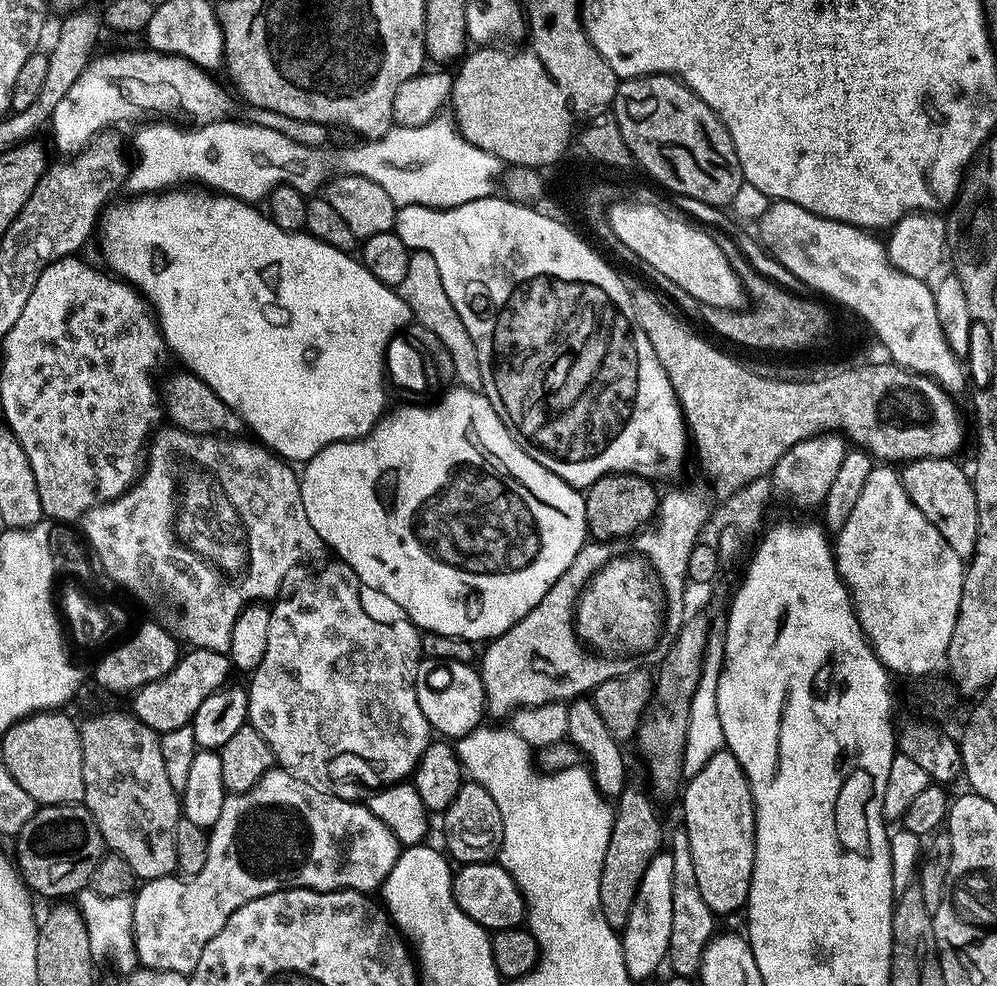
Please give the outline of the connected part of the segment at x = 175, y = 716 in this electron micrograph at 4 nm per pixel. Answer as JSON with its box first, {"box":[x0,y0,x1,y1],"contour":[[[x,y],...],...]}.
{"box":[130,648,230,734],"contour":[[[192,648],[181,655],[170,674],[142,686],[135,692],[131,697],[130,711],[157,734],[187,728],[191,725],[194,710],[198,710],[198,706],[202,706],[202,702],[206,702],[206,698],[210,698],[214,690],[229,683],[228,672],[230,673],[230,661],[225,653]]]}

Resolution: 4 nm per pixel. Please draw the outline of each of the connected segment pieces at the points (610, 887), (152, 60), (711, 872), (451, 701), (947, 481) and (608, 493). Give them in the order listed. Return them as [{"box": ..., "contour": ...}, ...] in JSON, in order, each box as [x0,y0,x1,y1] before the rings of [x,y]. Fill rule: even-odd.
[{"box":[600,786,664,930],"contour":[[[625,786],[614,804],[610,842],[606,846],[606,858],[602,858],[602,878],[600,879],[600,905],[606,922],[617,930],[626,926],[635,892],[646,872],[648,864],[661,851],[660,839],[664,832],[660,829],[660,816],[652,805],[653,797],[640,788]]]},{"box":[48,50,233,155],"contour":[[[142,50],[93,57],[65,97],[54,106],[48,130],[52,132],[57,150],[64,153],[62,155],[81,153],[107,129],[106,126],[128,122],[136,124],[143,121],[146,114],[170,116],[182,108],[183,116],[198,126],[226,120],[233,115],[231,100],[205,69],[181,56]]]},{"box":[682,750,756,918],"contour":[[[727,750],[714,754],[698,774],[694,774],[683,785],[684,824],[682,831],[688,835],[690,858],[694,858],[694,878],[698,878],[698,890],[706,906],[720,918],[727,912],[736,912],[748,903],[748,891],[754,870],[754,850],[756,849],[756,811],[750,794],[750,786],[738,758]]]},{"box":[416,659,486,738],"contour":[[[421,659],[420,669],[426,674],[417,679],[416,693],[418,706],[422,706],[422,714],[426,718],[429,729],[433,733],[441,732],[444,738],[459,738],[470,734],[481,727],[483,716],[486,716],[486,697],[484,683],[479,671],[472,664],[451,662],[450,670],[443,672],[433,659]]]},{"box":[900,457,977,559],"contour":[[[951,457],[907,461],[900,470],[903,488],[960,559],[971,559],[977,542],[977,499],[971,477]]]},{"box":[584,472,660,541],"contour":[[[607,472],[598,482],[584,492],[588,534],[593,541],[623,540],[636,535],[645,526],[653,523],[656,508],[660,505],[657,485],[645,476],[629,472]]]}]

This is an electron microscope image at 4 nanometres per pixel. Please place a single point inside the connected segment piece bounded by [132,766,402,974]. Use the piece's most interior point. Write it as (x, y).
(283, 833)

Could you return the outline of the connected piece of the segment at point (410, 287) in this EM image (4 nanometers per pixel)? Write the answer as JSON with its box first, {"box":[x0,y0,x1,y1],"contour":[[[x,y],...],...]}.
{"box":[398,252,482,389],"contour":[[[412,252],[410,266],[406,266],[406,278],[402,278],[398,291],[404,305],[412,311],[415,323],[420,323],[437,340],[435,343],[450,354],[451,375],[456,376],[455,383],[461,388],[482,389],[482,370],[478,370],[478,350],[474,350],[474,342],[470,338],[470,334],[466,334],[466,326],[462,326],[462,318],[458,318],[458,310],[454,310],[450,298],[446,298],[446,289],[442,286],[442,274],[438,274],[438,265],[434,263],[434,258],[430,254]]]}

